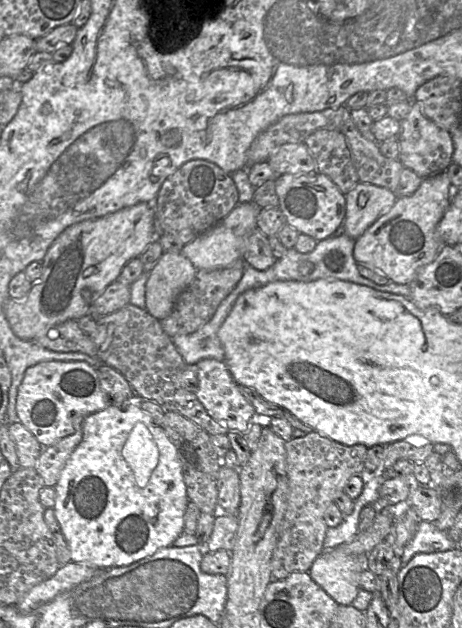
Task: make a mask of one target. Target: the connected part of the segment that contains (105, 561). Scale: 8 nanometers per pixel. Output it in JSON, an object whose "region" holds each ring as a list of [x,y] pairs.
{"region":[[[129,402],[124,406],[111,405],[106,409],[88,415],[83,421],[83,439],[76,447],[64,466],[57,484],[54,511],[68,547],[71,561],[89,567],[106,569],[128,566],[145,557],[153,555],[159,549],[173,545],[185,529],[185,512],[189,499],[184,483],[181,464],[176,447],[165,430],[154,424],[149,414],[144,412],[137,402]]]}

